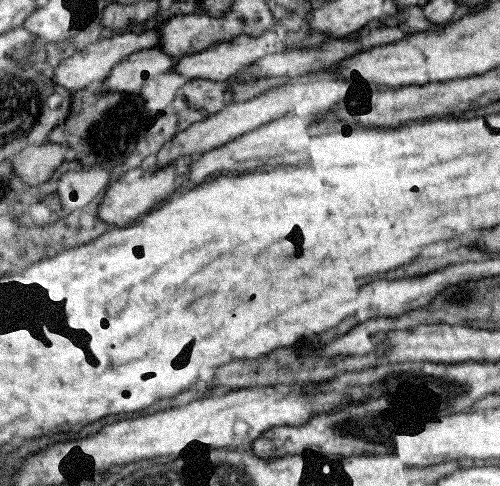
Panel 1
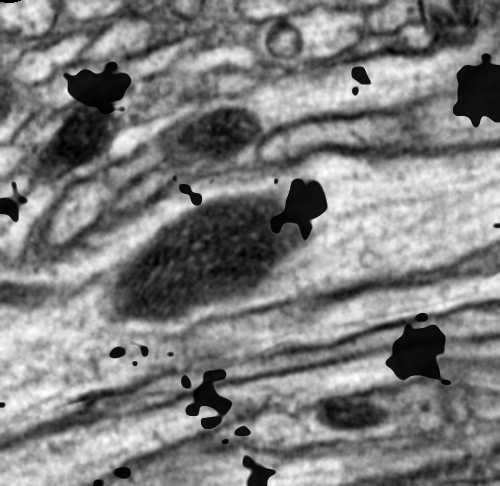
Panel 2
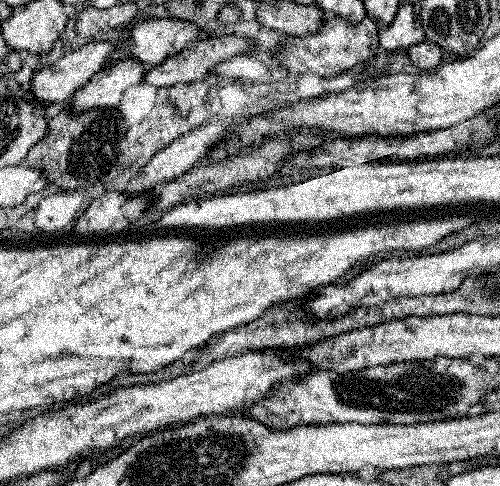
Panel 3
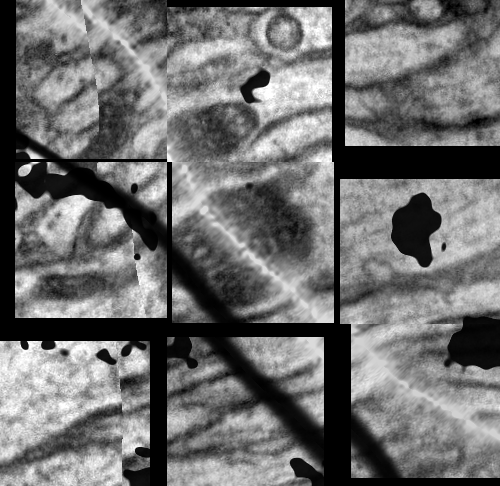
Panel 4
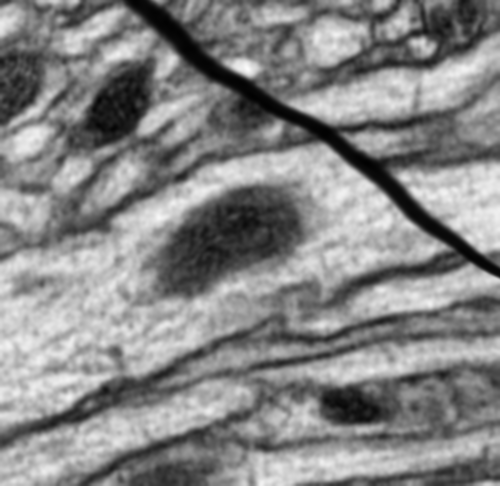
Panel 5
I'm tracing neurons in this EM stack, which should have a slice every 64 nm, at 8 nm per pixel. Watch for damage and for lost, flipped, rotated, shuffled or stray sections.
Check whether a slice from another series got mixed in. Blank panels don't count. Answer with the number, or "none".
none

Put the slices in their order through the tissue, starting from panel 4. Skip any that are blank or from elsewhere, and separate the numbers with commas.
4, 2, 5, 3, 1

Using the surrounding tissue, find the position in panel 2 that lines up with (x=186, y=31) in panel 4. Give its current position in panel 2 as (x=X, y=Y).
(x=186, y=40)

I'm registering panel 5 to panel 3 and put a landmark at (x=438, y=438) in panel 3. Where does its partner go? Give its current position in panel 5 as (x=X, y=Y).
(x=428, y=450)

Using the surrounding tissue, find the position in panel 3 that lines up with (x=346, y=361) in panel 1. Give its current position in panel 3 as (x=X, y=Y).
(x=357, y=314)

